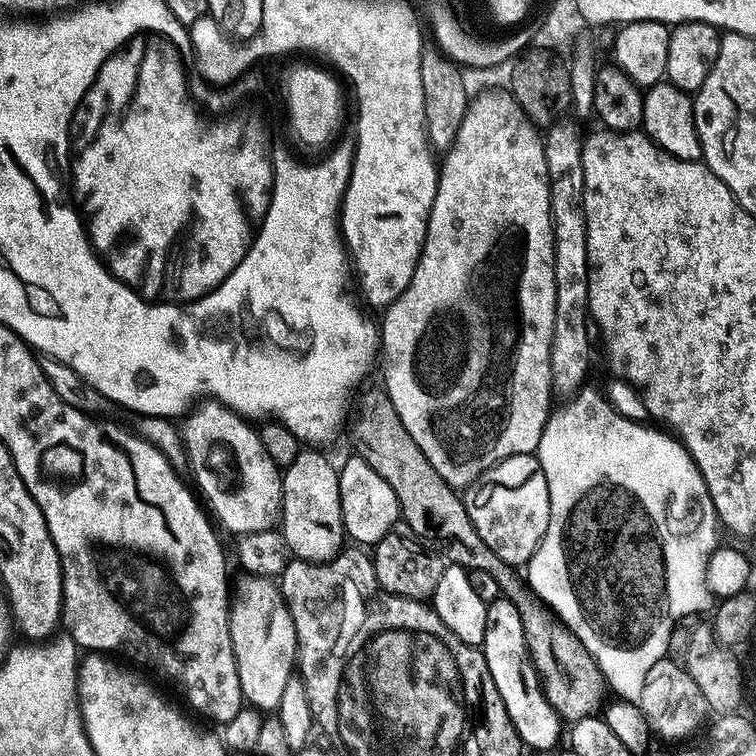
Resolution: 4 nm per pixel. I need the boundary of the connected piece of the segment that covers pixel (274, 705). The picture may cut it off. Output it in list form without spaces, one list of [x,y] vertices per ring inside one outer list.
[[[260,578],[245,580],[240,604],[235,603],[230,610],[230,642],[245,701],[252,708],[266,714],[271,708],[272,711],[279,709],[282,690],[286,690],[286,682],[293,679],[296,664],[296,627],[292,621],[292,608],[284,605],[287,603],[281,599],[271,583]]]

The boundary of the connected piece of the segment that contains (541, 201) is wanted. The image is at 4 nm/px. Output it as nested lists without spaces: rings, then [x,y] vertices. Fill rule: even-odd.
[[[511,91],[504,92],[484,92],[480,97],[473,99],[468,105],[466,114],[462,118],[462,126],[456,135],[456,141],[452,148],[447,151],[448,156],[442,160],[442,165],[438,170],[438,179],[436,181],[436,197],[434,198],[434,206],[430,210],[430,218],[428,219],[428,229],[426,230],[426,238],[422,246],[422,254],[418,258],[418,266],[414,270],[414,278],[410,278],[410,286],[406,286],[406,290],[402,290],[402,294],[393,304],[389,304],[383,309],[384,325],[381,323],[378,328],[378,344],[382,349],[382,364],[384,360],[384,382],[382,388],[388,393],[390,402],[394,404],[394,408],[398,412],[399,418],[402,420],[402,426],[406,428],[406,432],[410,434],[410,438],[417,443],[418,449],[422,450],[422,454],[426,456],[426,460],[437,474],[439,474],[450,487],[457,490],[463,490],[464,487],[475,485],[477,481],[483,477],[488,469],[494,467],[492,460],[496,463],[502,462],[500,456],[510,458],[510,452],[513,456],[518,454],[535,453],[536,447],[540,445],[542,438],[542,430],[546,426],[550,413],[553,411],[554,403],[552,404],[552,396],[554,397],[554,389],[552,387],[552,366],[551,366],[551,350],[552,339],[554,338],[554,230],[552,229],[552,215],[550,214],[550,181],[548,171],[546,170],[546,154],[544,153],[544,141],[541,133],[528,120],[528,116],[523,112],[522,106],[515,100]]]

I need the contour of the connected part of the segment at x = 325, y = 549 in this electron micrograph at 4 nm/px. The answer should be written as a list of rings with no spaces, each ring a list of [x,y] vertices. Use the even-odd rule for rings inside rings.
[[[302,450],[294,462],[283,469],[283,502],[281,504],[280,530],[287,551],[304,560],[303,563],[328,563],[344,546],[346,535],[341,520],[339,496],[339,471],[320,452]]]

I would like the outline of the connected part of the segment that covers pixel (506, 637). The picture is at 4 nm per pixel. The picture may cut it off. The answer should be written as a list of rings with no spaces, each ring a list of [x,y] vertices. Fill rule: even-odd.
[[[499,598],[488,604],[486,614],[486,634],[482,645],[484,667],[494,678],[494,686],[498,686],[498,694],[502,694],[502,702],[506,706],[506,714],[510,714],[510,722],[514,722],[514,730],[520,736],[521,745],[537,748],[540,752],[548,752],[560,740],[562,719],[554,706],[547,700],[542,687],[541,677],[534,671],[528,654],[526,630],[515,604],[507,598]]]

